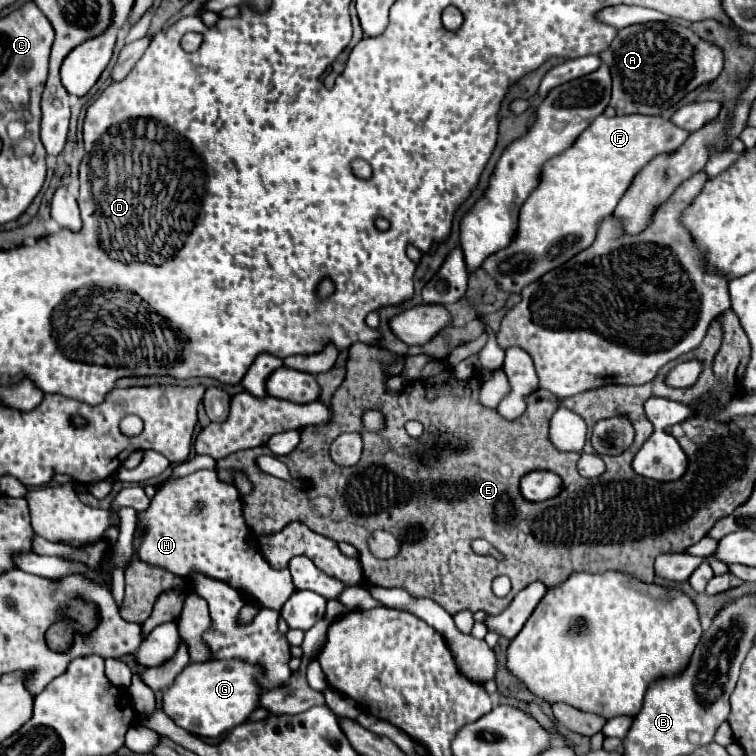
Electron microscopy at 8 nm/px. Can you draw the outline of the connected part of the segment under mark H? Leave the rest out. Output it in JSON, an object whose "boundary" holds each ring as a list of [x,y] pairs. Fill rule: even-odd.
{"boundary":[[[202,469],[190,476],[178,478],[178,480],[166,480],[164,486],[156,492],[152,498],[152,504],[148,510],[138,514],[138,522],[146,524],[146,544],[142,544],[142,562],[164,568],[168,572],[174,572],[176,576],[186,576],[190,572],[202,572],[208,576],[214,576],[216,580],[224,580],[232,588],[240,588],[246,594],[260,600],[262,606],[280,610],[286,600],[292,596],[294,590],[314,590],[322,594],[326,600],[338,600],[340,594],[348,588],[344,582],[328,576],[306,556],[296,556],[290,561],[288,570],[274,570],[268,566],[264,556],[258,552],[258,542],[254,532],[248,528],[244,514],[242,514],[242,498],[234,486],[218,481],[217,472]]]}

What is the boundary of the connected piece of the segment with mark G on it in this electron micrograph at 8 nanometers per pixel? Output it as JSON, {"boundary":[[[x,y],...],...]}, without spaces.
{"boundary":[[[232,658],[232,660],[210,660],[202,664],[188,664],[184,672],[176,678],[176,682],[164,692],[164,712],[180,726],[186,728],[192,734],[198,736],[210,736],[218,738],[220,734],[232,730],[238,724],[244,724],[250,714],[260,706],[260,696],[262,696],[262,686],[260,678],[264,676],[264,668],[258,664],[250,664],[242,658]]]}

